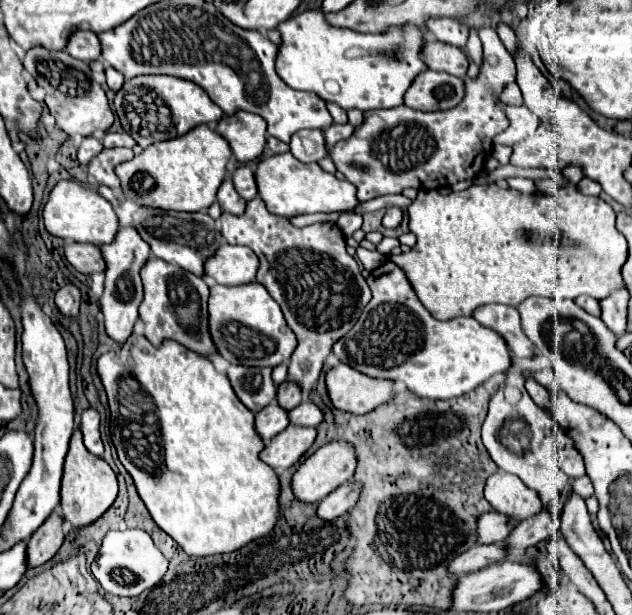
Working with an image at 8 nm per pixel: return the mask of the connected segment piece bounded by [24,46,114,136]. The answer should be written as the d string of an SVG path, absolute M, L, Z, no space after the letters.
M32 48L24 56L24 68L36 78L38 86L46 90L46 106L56 116L58 128L62 128L66 134L74 136L90 136L94 130L108 130L114 122L114 112L108 106L108 98L104 88L94 82L90 74L88 62L76 60L66 56L66 52L52 54L46 48Z

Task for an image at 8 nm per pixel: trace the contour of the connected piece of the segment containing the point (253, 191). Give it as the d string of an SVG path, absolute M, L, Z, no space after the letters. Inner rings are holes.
M240 166L236 168L232 182L236 184L236 190L240 192L240 196L244 200L252 200L258 196L258 188L256 188L256 178L254 178L254 170L250 166Z

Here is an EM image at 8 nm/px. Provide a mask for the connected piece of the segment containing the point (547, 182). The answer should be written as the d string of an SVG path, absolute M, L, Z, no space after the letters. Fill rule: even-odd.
M542 178L542 180L534 180L534 184L536 184L536 190L538 192L542 192L542 194L554 194L560 186L558 186L558 182L556 180L552 180L552 178Z

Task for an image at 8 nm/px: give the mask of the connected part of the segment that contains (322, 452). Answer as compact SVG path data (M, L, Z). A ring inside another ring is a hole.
M344 440L328 442L322 448L318 448L312 456L308 456L298 466L296 474L292 476L292 490L304 502L320 502L324 496L328 496L340 484L348 482L354 476L354 470L356 470L356 452L354 452L354 446L344 442Z

